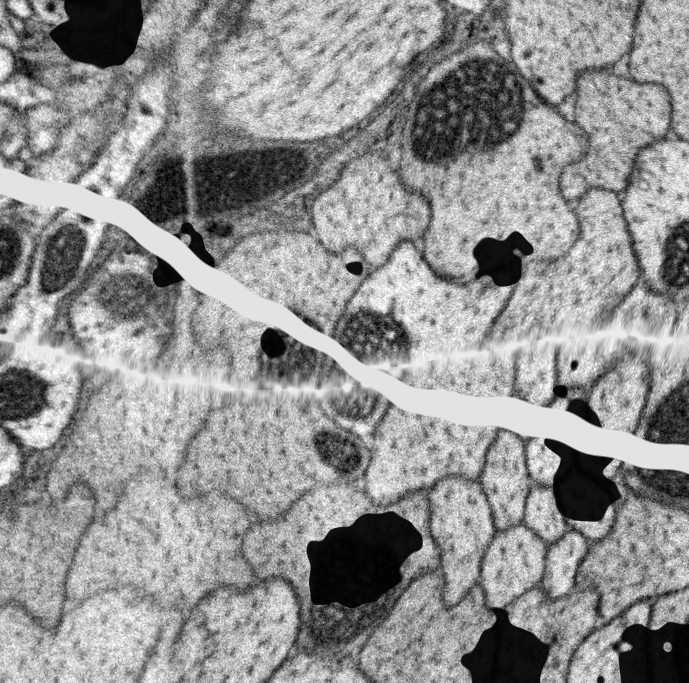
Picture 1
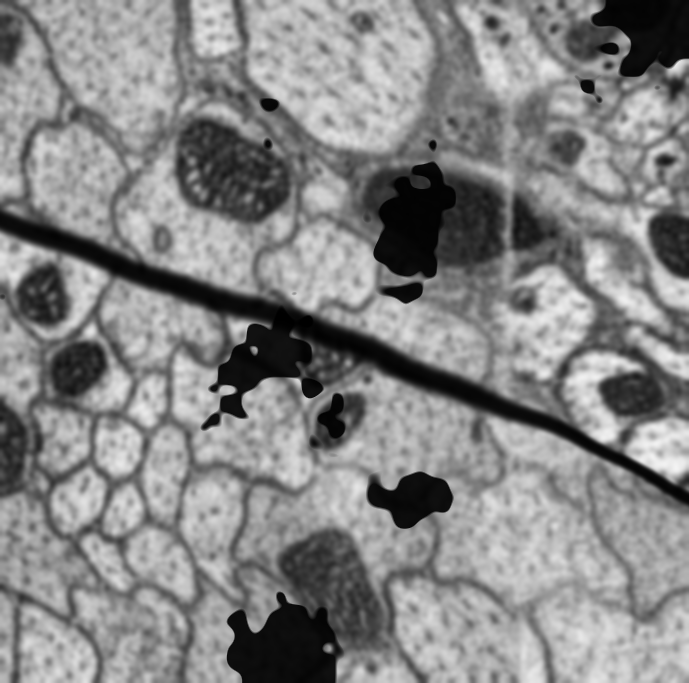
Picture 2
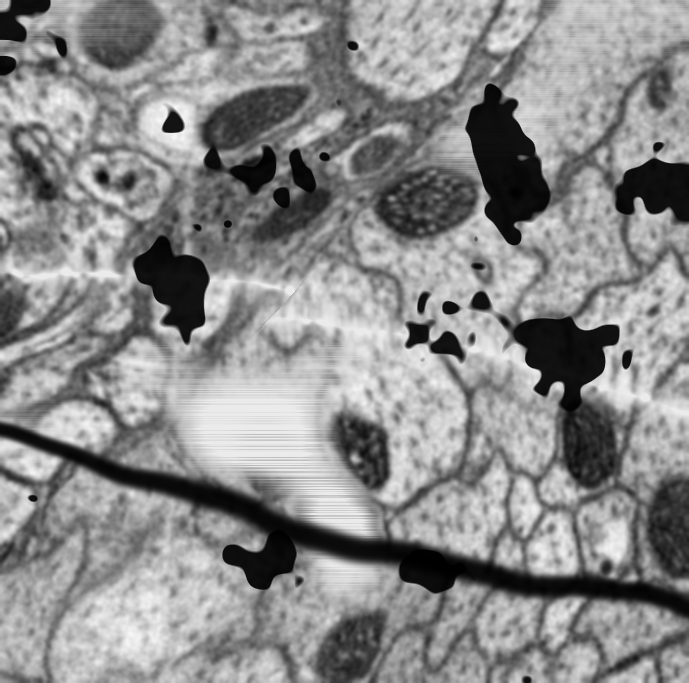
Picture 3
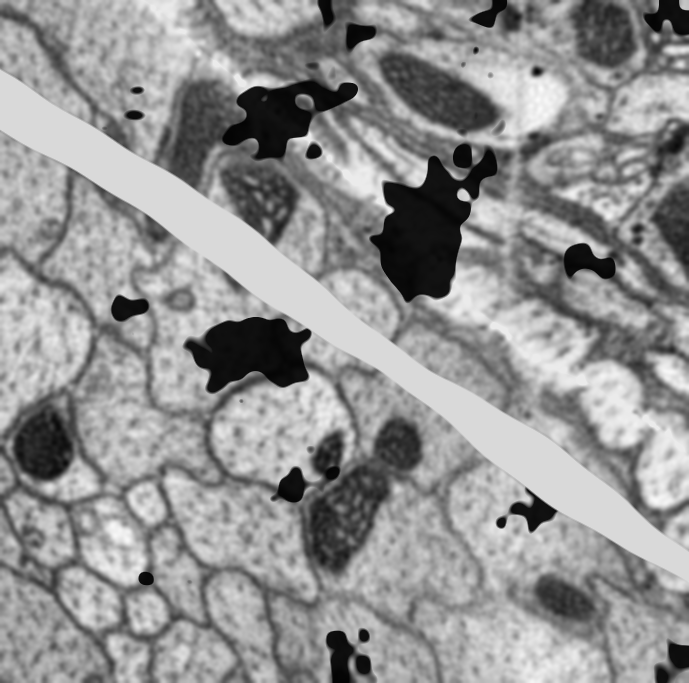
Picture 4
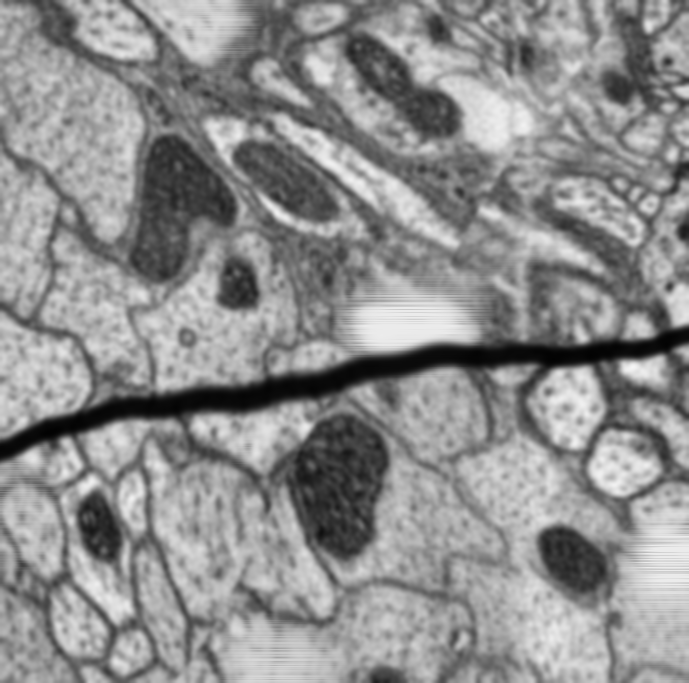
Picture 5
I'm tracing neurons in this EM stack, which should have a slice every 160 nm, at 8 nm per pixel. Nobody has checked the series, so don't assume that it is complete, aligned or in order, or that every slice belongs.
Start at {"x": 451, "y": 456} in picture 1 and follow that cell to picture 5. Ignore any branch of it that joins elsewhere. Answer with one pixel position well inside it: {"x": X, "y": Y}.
{"x": 216, "y": 549}

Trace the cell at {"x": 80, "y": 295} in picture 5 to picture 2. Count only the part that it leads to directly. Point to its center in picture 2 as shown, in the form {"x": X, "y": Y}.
{"x": 73, "y": 176}

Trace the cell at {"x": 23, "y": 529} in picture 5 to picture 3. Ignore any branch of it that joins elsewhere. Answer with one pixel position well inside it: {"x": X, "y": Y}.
{"x": 605, "y": 531}

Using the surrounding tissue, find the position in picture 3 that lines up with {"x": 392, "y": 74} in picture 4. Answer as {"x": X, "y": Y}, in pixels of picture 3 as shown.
{"x": 313, "y": 96}

